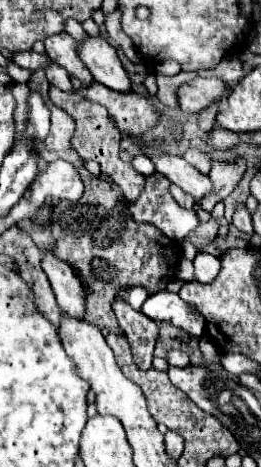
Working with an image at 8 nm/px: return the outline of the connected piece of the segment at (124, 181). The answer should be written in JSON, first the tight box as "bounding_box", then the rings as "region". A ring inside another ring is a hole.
{"bounding_box":[49,87,145,201],"region":[[[51,87],[49,97],[59,109],[67,111],[75,119],[77,129],[75,129],[75,135],[71,139],[71,147],[79,153],[79,157],[83,157],[85,161],[89,161],[89,159],[97,161],[101,165],[101,175],[111,177],[113,183],[119,185],[119,189],[127,201],[135,201],[145,187],[145,177],[141,173],[137,173],[131,163],[121,161],[121,157],[119,157],[121,135],[113,127],[113,123],[107,121],[109,119],[107,109],[103,109],[103,105],[93,105],[93,101],[87,101],[85,97],[79,97],[79,91],[61,91],[57,87]]]}

